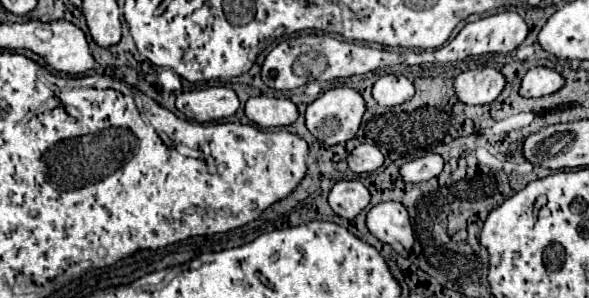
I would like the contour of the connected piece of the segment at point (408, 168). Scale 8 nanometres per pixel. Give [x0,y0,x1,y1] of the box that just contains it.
[400,153,444,183]

